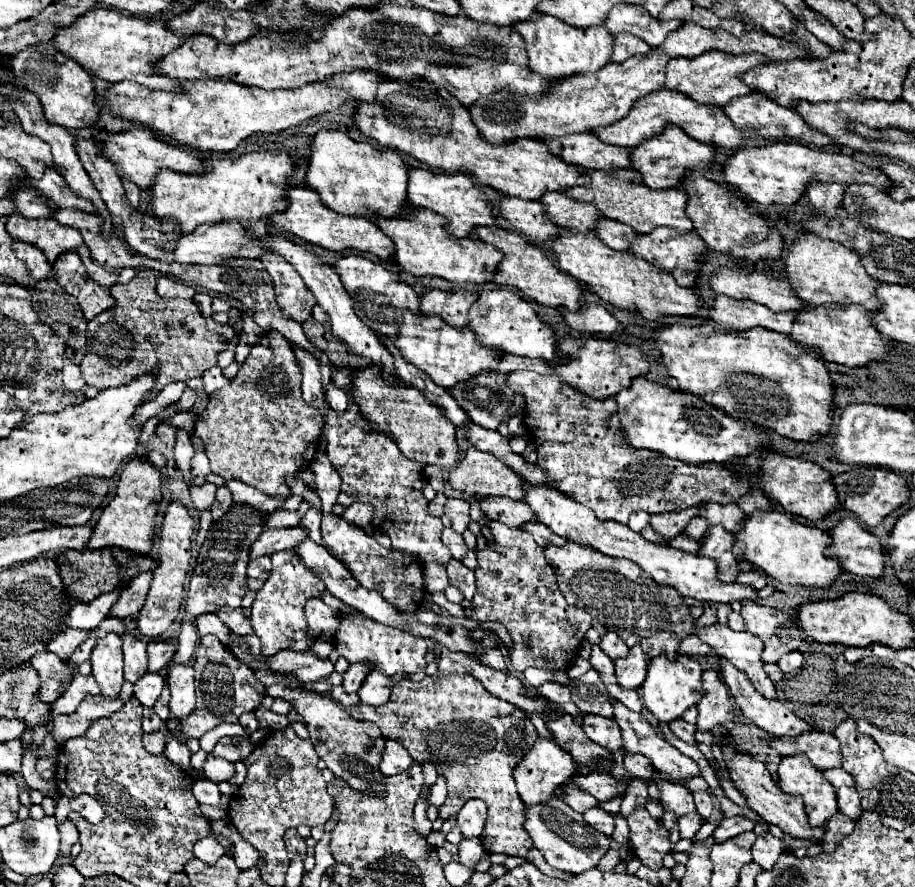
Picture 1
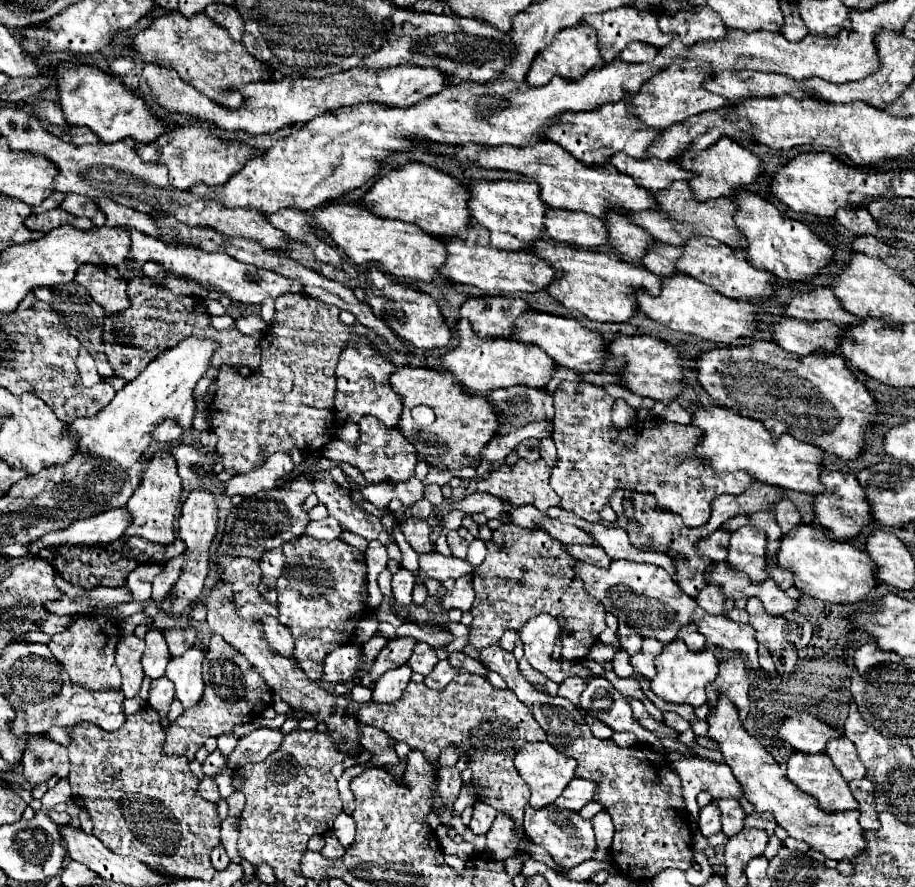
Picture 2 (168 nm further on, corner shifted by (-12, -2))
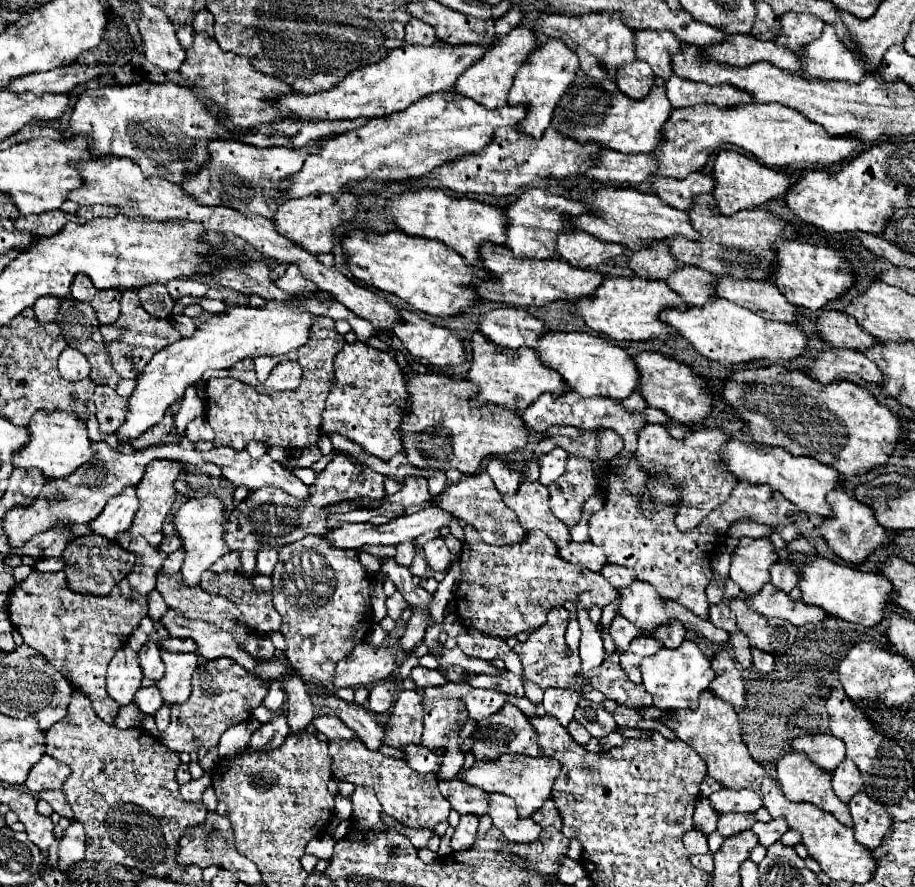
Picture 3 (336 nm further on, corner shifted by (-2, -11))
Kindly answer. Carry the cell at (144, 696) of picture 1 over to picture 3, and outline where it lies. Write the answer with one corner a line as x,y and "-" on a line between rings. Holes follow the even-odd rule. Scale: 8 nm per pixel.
150,686
150,688
140,688
136,694
134,694
134,704
144,712
144,714
156,714
156,710
164,704
160,692
156,686

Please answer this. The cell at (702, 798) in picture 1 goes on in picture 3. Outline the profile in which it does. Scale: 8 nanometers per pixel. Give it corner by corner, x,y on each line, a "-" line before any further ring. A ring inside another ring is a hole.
720,814
718,820
718,832
728,838
730,834
738,834
742,830
750,830
756,822
754,814

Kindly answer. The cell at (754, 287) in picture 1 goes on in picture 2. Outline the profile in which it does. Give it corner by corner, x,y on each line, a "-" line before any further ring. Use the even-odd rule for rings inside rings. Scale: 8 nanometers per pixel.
818,287
810,291
796,291
796,295
784,307
784,315
798,317
804,321
832,321
836,325
860,323
858,317
846,313
834,293
828,287

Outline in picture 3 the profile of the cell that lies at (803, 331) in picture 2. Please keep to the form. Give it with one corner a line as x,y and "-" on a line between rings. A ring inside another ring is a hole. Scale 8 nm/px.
826,348
814,358
812,378
818,382
834,382
842,378
860,378
868,384
882,384
884,374
862,352
846,348

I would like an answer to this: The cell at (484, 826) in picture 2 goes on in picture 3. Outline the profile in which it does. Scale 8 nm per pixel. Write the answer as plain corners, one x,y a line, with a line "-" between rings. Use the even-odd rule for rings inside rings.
462,816
460,824
456,826
456,832
452,836
452,850
466,850
474,844
478,834
478,816

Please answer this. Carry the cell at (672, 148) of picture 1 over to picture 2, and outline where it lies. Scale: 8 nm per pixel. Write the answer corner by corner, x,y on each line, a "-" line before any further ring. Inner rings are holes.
720,137
712,147
701,151
698,157
692,157
692,151
684,151
682,157
678,159
680,167
686,171
692,171
692,179
688,181
692,191
696,191
696,197
700,199
718,199
718,197
730,197
736,187
746,187
752,183
760,173
760,159
732,141
730,137

